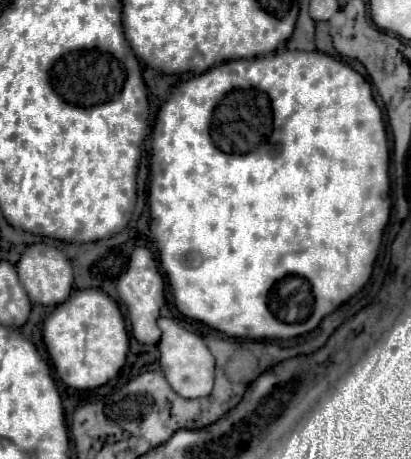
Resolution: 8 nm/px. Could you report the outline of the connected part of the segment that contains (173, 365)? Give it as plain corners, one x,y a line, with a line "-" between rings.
159,317
159,327
161,327
161,341
159,341
159,353
161,353
161,369
173,387
173,391
181,397
187,399
197,399
197,397
207,397
213,389
213,375
215,375
215,359
203,339
181,325
177,325
173,319

